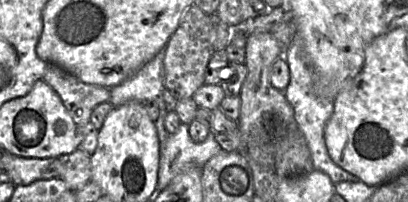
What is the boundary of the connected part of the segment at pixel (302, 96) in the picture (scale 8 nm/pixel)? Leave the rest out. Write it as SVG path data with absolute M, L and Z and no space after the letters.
M297 31L291 44L287 50L284 51L284 58L290 68L290 82L285 89L285 95L294 109L295 118L310 149L314 169L326 173L335 185L343 181L359 181L358 177L338 166L328 153L324 130L328 120L333 114L334 103L332 100L321 98L316 94L317 76L311 64L311 59L304 49L302 37Z

